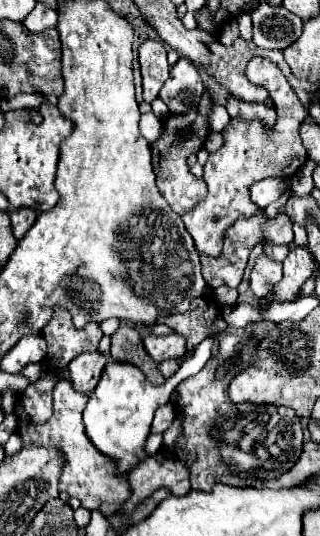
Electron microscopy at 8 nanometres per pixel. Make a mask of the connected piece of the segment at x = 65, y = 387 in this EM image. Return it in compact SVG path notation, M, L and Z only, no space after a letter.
M61 378L53 390L55 412L47 420L47 424L41 424L41 428L33 428L31 424L27 424L27 420L23 420L23 416L17 416L19 418L17 432L21 434L25 446L41 444L41 446L61 448L65 454L65 468L63 468L63 476L59 480L59 490L77 498L83 508L89 508L89 510L97 508L105 516L113 516L121 508L121 504L131 498L131 486L129 486L127 474L119 474L115 460L105 456L103 452L99 452L95 448L95 444L87 438L85 424L83 424L83 410L85 410L87 400L89 400L89 396L75 392L71 388L69 380Z

